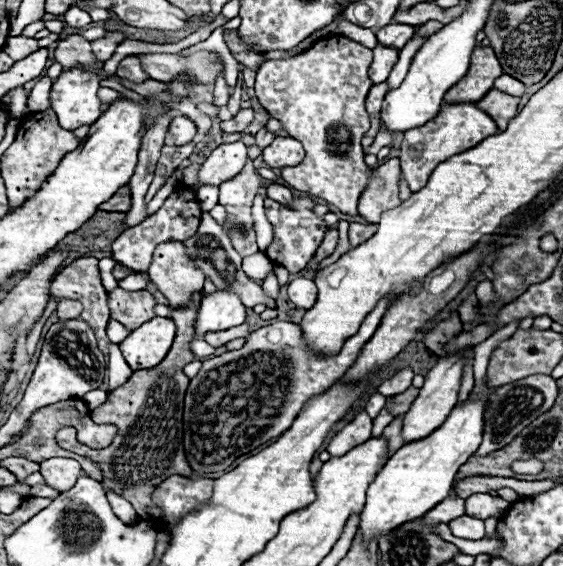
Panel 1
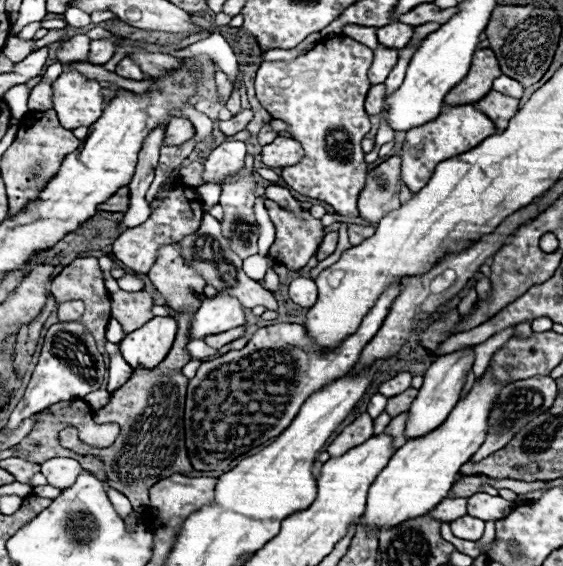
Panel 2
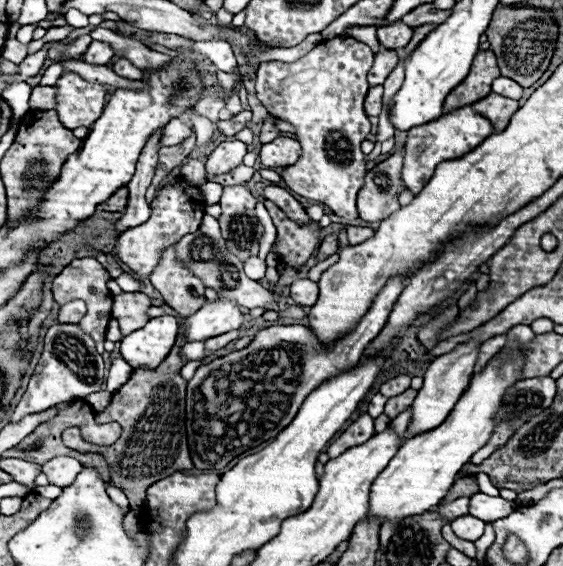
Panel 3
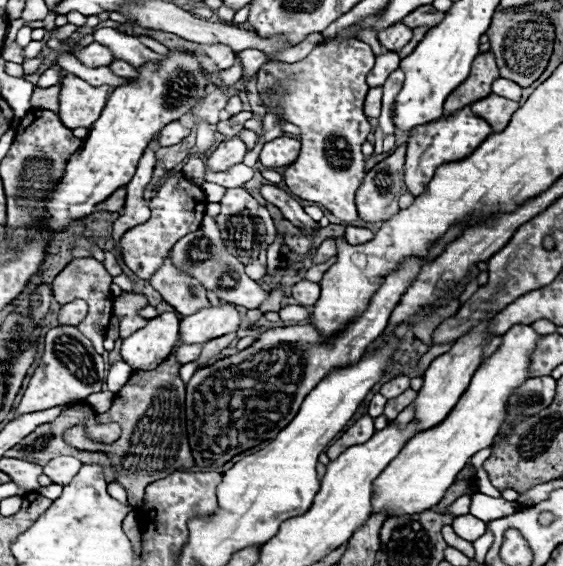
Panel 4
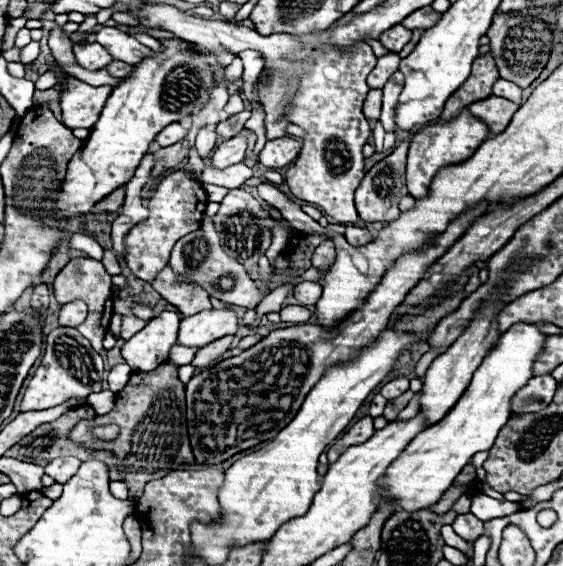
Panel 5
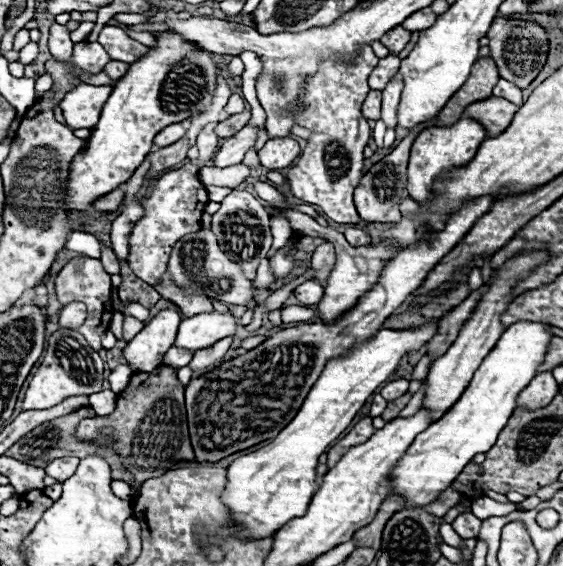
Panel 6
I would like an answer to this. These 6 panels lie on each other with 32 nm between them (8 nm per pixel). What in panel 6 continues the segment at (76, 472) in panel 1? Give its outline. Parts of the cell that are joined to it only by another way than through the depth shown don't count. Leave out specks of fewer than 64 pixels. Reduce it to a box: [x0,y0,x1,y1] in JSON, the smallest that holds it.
[46,456,78,482]

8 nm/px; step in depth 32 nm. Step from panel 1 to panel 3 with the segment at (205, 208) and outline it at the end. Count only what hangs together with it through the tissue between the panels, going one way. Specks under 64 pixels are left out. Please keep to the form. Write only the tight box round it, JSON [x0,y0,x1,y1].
[200,182,224,204]

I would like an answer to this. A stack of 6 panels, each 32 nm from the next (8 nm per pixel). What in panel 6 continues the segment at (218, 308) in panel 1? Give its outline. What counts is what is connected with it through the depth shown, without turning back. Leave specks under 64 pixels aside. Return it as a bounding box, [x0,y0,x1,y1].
[174,312,236,352]

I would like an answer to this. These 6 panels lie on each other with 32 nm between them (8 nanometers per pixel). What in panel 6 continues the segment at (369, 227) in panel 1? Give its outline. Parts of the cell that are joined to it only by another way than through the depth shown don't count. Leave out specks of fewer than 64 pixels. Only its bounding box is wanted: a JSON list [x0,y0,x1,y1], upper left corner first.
[344,228,370,246]

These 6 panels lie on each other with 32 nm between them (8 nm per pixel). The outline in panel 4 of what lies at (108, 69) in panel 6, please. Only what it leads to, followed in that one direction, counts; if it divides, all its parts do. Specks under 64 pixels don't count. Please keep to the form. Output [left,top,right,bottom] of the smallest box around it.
[108,60,136,78]

